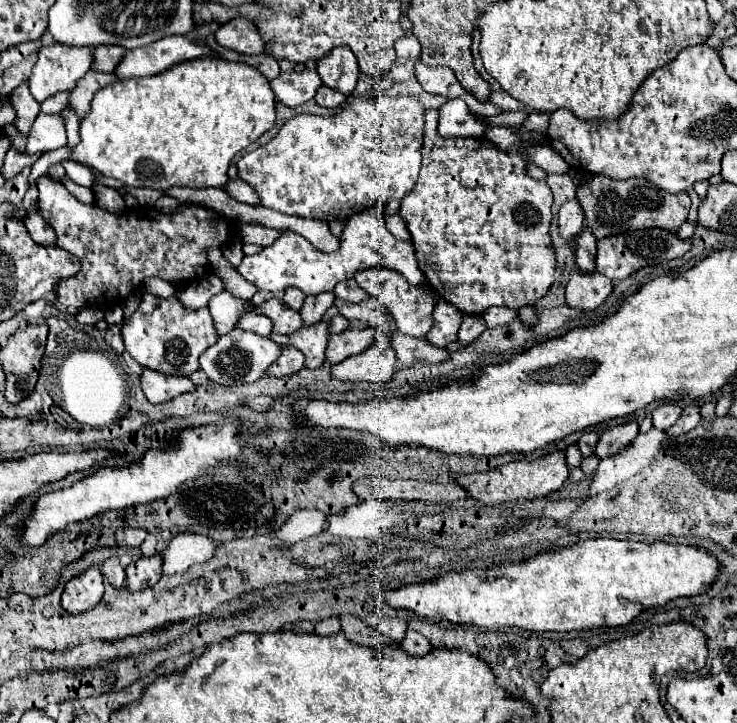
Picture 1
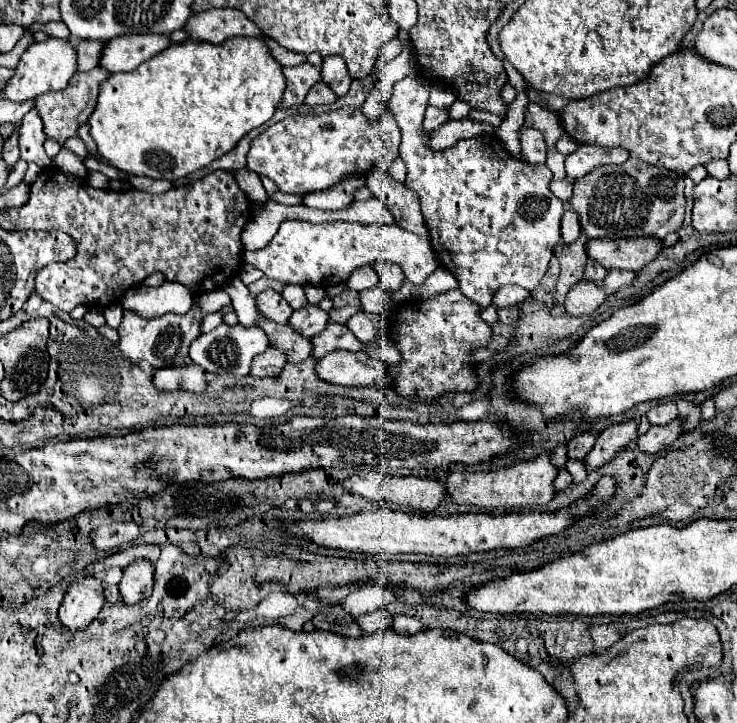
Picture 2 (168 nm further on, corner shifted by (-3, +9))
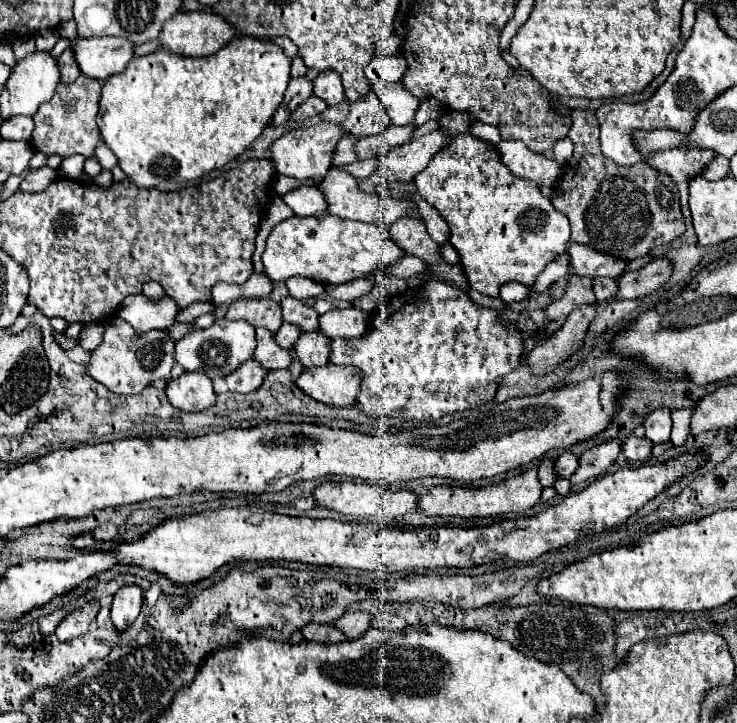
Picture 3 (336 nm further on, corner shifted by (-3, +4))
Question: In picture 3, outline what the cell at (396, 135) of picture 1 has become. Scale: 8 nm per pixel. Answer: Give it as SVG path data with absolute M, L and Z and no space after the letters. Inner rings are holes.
M318 123L316 127L298 127L284 133L270 147L270 161L274 175L286 175L300 181L306 179L324 179L332 167L332 155L338 141L344 137L344 131L336 123Z

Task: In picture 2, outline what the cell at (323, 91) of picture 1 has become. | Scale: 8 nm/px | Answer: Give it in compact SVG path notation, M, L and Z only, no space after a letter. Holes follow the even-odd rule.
M318 82L310 92L308 92L308 96L306 96L306 104L308 106L316 106L316 104L334 104L336 102L336 94L328 88L328 84L324 84L324 82Z

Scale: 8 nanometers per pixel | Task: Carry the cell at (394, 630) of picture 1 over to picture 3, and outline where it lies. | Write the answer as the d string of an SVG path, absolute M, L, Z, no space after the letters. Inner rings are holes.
M348 611L344 613L338 621L336 627L348 637L348 639L358 639L362 637L370 627L372 627L372 615L364 611Z

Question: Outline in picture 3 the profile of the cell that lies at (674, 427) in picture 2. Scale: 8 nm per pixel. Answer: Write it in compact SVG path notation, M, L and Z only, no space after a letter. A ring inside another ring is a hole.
M628 437L622 443L622 453L626 455L628 461L646 461L652 455L652 447L654 447L654 443L648 441L646 437L644 439Z

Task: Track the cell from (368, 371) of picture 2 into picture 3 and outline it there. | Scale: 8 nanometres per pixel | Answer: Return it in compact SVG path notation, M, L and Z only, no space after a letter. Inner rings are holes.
M324 365L304 369L302 375L296 379L296 385L304 389L312 399L324 401L328 405L354 405L356 395L360 391L362 371L350 365Z

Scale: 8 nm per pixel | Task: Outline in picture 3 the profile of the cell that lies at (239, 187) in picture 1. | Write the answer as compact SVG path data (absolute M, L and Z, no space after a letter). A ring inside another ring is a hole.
M310 185L288 191L286 195L282 195L282 201L300 217L324 213L324 197L320 197L318 189Z

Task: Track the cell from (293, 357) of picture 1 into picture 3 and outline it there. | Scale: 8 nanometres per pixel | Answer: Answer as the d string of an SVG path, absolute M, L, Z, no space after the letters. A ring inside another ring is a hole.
M248 359L244 365L240 365L240 369L236 369L236 373L230 373L228 377L224 377L224 381L228 383L230 391L252 393L264 383L266 375L268 375L268 369L264 369L256 359Z

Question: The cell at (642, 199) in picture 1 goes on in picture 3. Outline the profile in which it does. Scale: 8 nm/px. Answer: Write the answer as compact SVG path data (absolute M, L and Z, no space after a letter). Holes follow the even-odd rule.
M572 111L572 127L568 137L574 141L574 155L572 159L562 167L562 179L556 185L556 191L564 195L552 195L552 205L564 213L570 219L572 237L570 241L588 245L592 249L598 249L602 253L610 253L620 259L636 259L648 255L654 247L660 247L664 243L670 243L678 239L684 233L684 217L680 213L680 193L672 177L652 169L644 161L638 161L632 167L620 167L608 161L600 149L598 149L598 121L594 113L586 111Z

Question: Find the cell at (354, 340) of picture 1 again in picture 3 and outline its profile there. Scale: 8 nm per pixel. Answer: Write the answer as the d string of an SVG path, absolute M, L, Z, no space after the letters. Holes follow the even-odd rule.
M322 331L302 333L294 345L294 351L304 367L326 365L330 359L330 337L326 337Z

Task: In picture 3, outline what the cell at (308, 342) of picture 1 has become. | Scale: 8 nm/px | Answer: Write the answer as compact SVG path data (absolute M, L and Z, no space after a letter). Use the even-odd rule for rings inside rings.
M256 329L256 353L254 359L260 361L266 369L286 369L292 363L292 355L288 349L282 349L280 345L276 345L276 339L272 335L272 331L268 329Z

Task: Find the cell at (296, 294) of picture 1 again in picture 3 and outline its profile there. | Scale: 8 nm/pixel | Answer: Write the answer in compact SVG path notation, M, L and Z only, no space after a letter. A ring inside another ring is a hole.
M290 295L286 299L282 299L282 319L298 325L304 333L306 331L316 331L318 325L320 325L318 311L314 307L304 305L302 301L298 301Z

